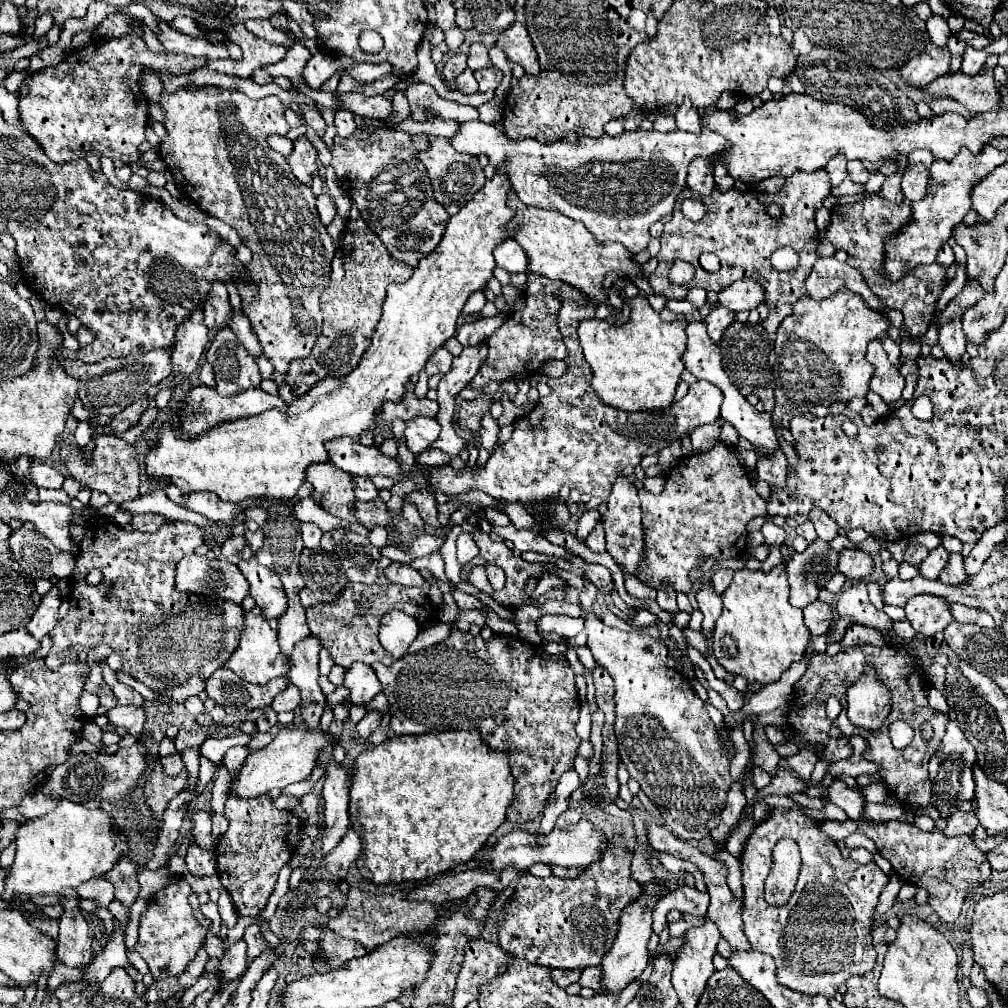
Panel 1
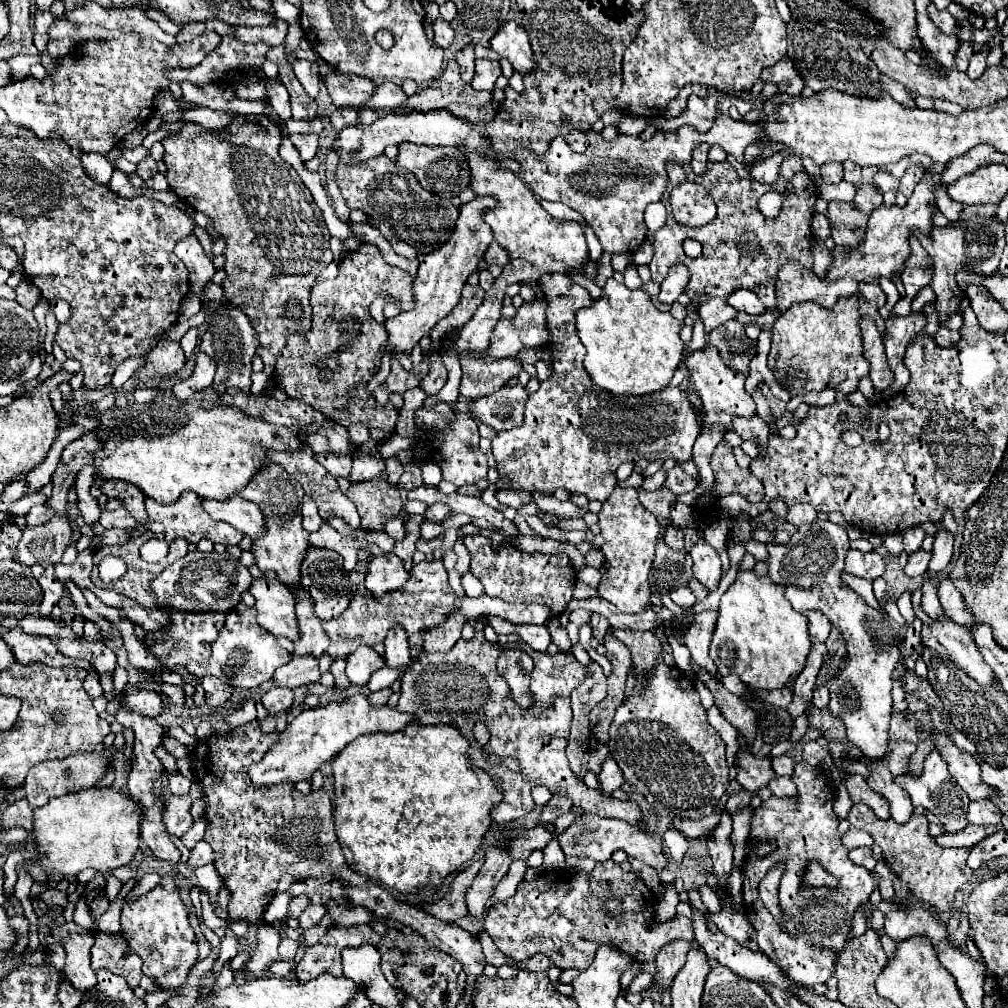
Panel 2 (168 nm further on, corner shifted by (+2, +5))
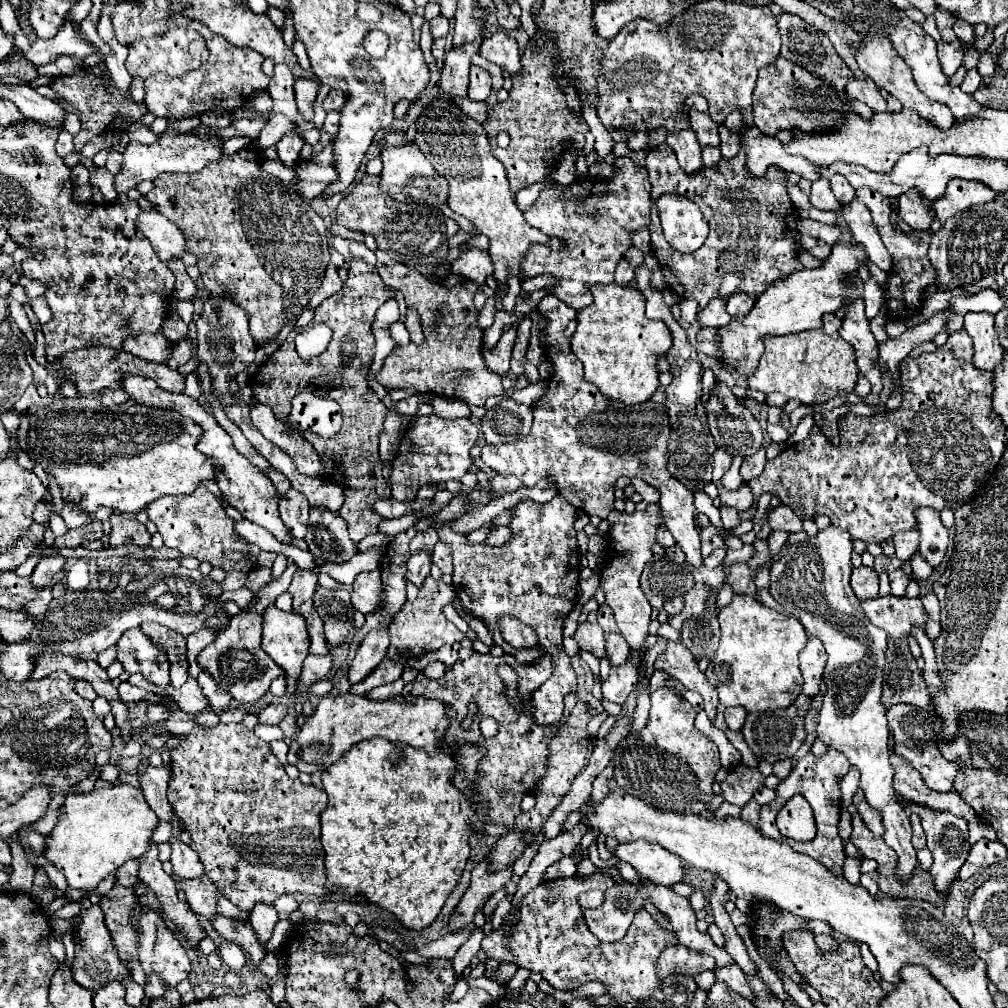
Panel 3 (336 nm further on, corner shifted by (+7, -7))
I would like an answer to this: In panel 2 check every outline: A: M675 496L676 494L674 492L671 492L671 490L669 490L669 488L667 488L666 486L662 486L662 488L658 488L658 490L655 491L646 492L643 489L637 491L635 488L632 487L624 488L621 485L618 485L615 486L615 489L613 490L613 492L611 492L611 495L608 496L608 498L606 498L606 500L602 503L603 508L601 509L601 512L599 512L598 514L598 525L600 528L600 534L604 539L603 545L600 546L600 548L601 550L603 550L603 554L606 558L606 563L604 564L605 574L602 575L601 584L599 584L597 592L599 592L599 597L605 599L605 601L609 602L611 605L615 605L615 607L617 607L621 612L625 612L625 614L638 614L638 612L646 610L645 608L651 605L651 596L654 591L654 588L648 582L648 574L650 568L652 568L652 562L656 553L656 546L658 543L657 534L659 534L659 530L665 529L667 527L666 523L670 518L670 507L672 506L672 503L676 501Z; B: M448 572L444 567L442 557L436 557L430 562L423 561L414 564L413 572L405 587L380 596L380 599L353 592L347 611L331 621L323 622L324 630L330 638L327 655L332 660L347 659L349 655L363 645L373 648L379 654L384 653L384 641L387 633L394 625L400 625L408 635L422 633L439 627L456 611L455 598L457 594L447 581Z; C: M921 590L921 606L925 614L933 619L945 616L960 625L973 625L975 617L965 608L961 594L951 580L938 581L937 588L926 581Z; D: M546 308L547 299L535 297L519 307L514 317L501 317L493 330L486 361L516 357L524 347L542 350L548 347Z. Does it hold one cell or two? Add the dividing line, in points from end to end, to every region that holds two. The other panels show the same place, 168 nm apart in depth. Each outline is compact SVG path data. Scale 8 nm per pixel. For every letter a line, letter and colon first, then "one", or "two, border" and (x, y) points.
A: two, border (638, 491), (638, 501), (654, 516), (662, 528)
B: one
C: two, border (936, 588), (937, 599), (944, 615)
D: one

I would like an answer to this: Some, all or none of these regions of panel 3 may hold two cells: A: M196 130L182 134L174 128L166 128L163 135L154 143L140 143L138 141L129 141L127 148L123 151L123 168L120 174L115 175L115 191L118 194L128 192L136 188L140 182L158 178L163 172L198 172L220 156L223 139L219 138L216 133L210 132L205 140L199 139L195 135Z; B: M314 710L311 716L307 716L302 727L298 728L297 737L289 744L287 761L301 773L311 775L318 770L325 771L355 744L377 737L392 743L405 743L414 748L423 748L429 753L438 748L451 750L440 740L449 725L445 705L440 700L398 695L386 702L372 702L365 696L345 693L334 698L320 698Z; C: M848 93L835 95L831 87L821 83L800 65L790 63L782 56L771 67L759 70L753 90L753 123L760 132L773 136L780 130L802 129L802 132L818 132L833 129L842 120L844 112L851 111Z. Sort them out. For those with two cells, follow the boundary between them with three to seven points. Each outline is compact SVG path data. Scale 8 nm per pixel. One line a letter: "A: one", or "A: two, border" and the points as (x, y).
A: one
B: one
C: one

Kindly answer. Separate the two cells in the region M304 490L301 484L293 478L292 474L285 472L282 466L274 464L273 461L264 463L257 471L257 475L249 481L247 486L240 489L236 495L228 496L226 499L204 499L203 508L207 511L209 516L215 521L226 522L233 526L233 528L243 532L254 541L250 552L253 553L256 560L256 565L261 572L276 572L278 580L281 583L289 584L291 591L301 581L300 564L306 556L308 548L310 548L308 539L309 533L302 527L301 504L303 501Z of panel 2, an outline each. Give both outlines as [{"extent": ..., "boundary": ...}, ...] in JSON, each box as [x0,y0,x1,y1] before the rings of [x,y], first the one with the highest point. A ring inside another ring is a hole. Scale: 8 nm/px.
[{"extent":[236,461,310,591],"boundary":[[[273,461],[264,463],[257,471],[257,475],[249,481],[247,486],[240,489],[236,495],[242,496],[259,505],[266,518],[267,532],[257,541],[254,541],[250,552],[253,553],[256,565],[261,572],[276,572],[281,583],[289,584],[291,591],[301,581],[300,564],[310,548],[309,533],[302,527],[301,504],[304,490],[292,474],[285,472],[282,466]]]},{"extent":[203,495,267,541],"boundary":[[[239,495],[226,499],[204,499],[203,508],[215,521],[226,522],[243,532],[253,541],[263,538],[267,532],[266,518],[258,504]]]}]

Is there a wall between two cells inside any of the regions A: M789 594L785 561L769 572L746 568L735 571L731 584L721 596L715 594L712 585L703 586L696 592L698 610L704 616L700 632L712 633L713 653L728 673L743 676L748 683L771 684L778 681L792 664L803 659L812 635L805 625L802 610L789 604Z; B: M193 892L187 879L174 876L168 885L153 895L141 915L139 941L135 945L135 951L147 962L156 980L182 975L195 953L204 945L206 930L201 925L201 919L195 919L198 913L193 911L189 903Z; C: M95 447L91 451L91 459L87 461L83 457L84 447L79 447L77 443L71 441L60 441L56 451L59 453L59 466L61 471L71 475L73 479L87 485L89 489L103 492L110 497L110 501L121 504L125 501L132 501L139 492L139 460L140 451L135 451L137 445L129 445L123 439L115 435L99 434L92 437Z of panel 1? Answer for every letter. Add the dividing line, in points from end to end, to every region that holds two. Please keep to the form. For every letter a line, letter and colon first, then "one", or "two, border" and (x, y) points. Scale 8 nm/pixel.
A: two, border (720, 596), (722, 610), (714, 622), (712, 632)
B: one
C: one

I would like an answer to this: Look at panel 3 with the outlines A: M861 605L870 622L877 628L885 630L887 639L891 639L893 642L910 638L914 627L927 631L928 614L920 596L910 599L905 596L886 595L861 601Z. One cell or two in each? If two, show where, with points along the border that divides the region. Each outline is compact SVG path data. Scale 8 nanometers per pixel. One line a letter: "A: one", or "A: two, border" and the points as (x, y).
A: one

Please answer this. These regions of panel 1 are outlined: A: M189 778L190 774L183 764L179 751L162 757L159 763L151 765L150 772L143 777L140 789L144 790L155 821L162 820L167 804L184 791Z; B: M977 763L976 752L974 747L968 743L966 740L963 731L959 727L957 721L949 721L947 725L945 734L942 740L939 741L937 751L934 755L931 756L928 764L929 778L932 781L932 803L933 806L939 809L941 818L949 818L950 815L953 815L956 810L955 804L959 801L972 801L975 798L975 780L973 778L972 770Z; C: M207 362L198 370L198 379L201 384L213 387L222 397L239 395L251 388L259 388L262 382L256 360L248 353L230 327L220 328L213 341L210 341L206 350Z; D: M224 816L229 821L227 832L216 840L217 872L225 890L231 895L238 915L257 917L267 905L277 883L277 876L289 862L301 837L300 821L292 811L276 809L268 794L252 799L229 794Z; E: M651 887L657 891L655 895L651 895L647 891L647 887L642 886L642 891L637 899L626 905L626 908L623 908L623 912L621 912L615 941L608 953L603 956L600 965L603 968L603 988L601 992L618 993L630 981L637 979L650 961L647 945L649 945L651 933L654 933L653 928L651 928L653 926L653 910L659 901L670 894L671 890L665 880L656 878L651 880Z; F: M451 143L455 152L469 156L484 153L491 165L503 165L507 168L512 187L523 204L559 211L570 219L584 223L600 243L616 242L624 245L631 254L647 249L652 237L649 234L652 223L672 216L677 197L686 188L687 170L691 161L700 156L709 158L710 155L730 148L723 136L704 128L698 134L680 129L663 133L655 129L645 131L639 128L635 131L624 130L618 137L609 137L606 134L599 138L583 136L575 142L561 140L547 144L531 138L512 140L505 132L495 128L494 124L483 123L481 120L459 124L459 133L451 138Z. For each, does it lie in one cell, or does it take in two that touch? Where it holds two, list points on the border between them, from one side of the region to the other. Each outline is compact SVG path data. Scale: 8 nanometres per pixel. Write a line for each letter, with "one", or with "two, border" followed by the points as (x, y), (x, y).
A: two, border (159, 762), (161, 768), (172, 776), (179, 774), (184, 767)
B: one
C: two, border (207, 362), (212, 366), (215, 381), (214, 388)
D: one
E: one
F: one

